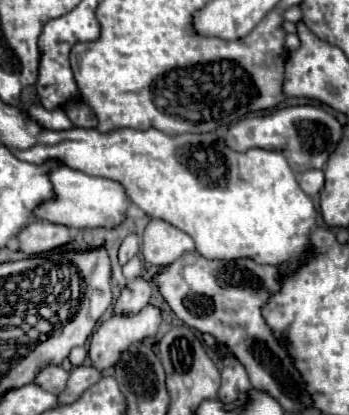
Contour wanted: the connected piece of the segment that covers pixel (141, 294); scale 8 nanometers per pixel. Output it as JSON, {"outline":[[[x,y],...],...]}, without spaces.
{"outline":[[[143,278],[129,280],[115,302],[113,314],[115,316],[133,316],[135,312],[139,312],[141,308],[145,308],[149,304],[151,290],[153,290],[153,286]]]}

